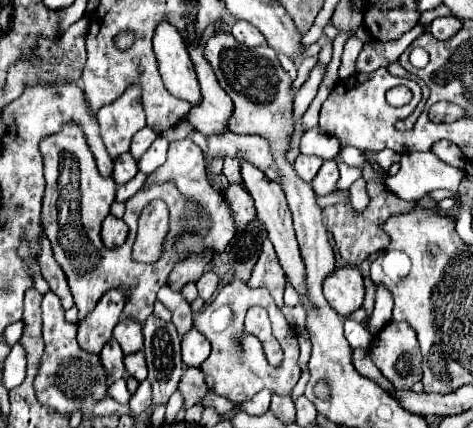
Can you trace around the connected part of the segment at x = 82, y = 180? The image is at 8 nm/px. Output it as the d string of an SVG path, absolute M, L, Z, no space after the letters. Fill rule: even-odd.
M75 122L65 124L59 134L53 134L41 142L41 152L45 158L43 162L45 162L45 182L47 182L43 210L41 210L41 228L51 242L57 264L63 268L67 276L71 294L75 298L75 306L79 310L79 322L95 308L95 304L101 300L105 292L113 288L121 288L127 294L123 314L127 318L137 320L143 326L147 316L153 312L153 302L157 298L159 288L167 284L167 278L175 264L181 262L181 258L185 258L175 252L173 248L175 240L185 232L191 232L197 228L209 228L209 222L201 220L201 206L181 196L175 182L149 184L126 202L123 220L129 224L129 236L125 244L115 250L109 250L101 242L101 222L109 216L109 208L115 200L115 182L109 178L101 178L81 128ZM157 198L167 202L170 214L169 234L165 237L163 244L163 256L155 264L141 264L141 262L135 264L131 258L131 246L135 242L137 218L141 210L151 200L157 200Z

